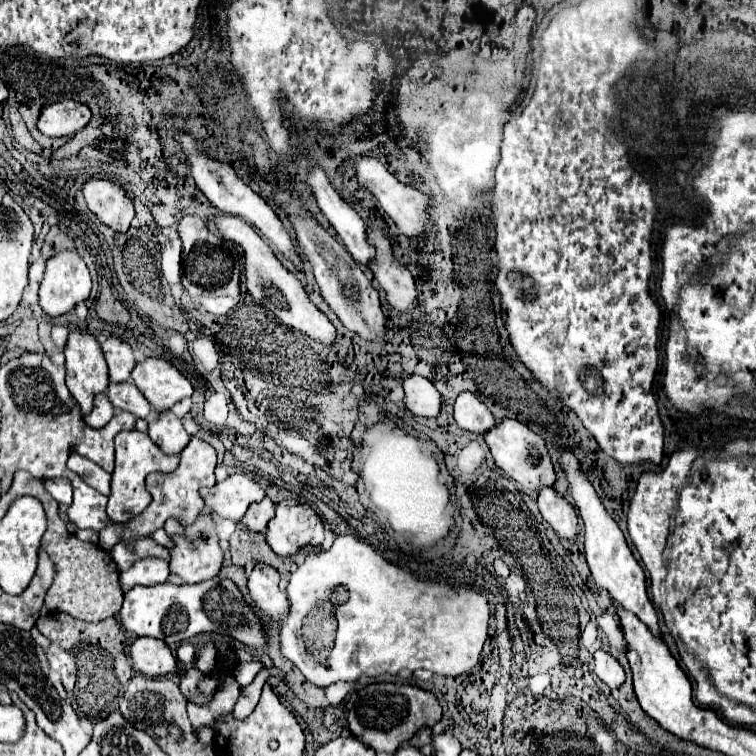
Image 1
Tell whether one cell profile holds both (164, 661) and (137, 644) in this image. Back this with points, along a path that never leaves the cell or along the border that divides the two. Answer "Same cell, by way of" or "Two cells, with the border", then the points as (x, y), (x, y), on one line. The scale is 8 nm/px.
Same cell, by way of (147, 655)

